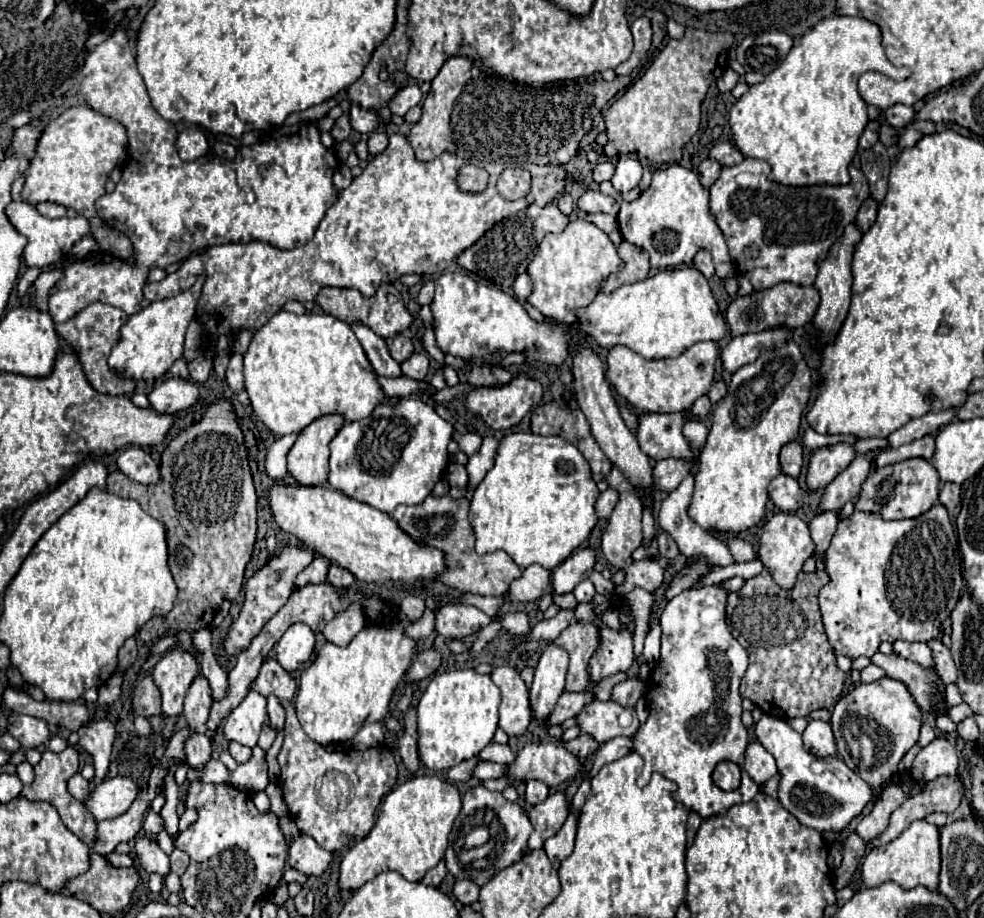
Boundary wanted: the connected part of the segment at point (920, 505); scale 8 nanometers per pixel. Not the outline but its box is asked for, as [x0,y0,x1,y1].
[855,459,939,519]

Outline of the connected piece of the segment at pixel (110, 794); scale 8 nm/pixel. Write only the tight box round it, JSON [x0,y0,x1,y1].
[85,777,141,821]

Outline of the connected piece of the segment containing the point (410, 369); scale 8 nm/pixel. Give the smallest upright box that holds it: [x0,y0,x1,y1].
[401,353,429,381]

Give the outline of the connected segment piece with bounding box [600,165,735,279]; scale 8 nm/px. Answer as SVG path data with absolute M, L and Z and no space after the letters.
M681 165L655 171L651 185L631 203L625 203L611 181L600 184L600 191L620 203L617 213L619 231L625 241L645 249L651 257L651 269L669 269L677 265L691 265L699 249L707 249L713 255L715 274L721 278L731 277L735 267L729 259L729 249L717 227L715 215L709 209L709 189L701 187L699 175Z

